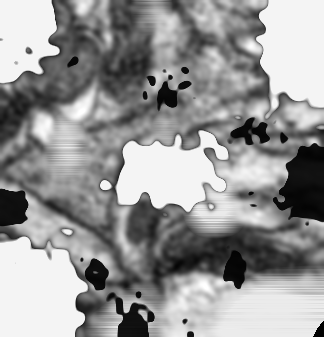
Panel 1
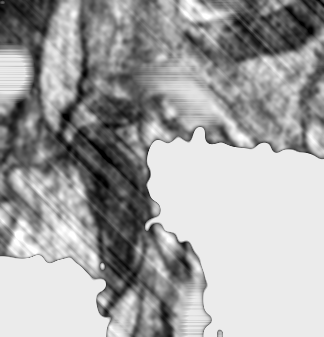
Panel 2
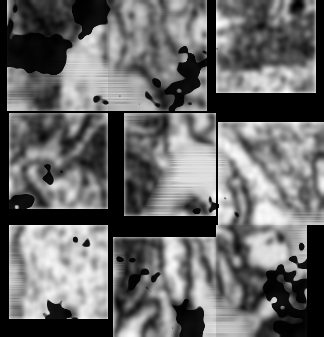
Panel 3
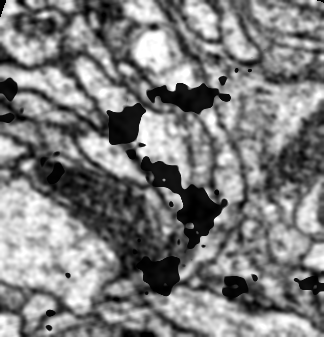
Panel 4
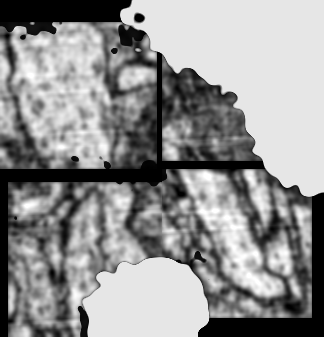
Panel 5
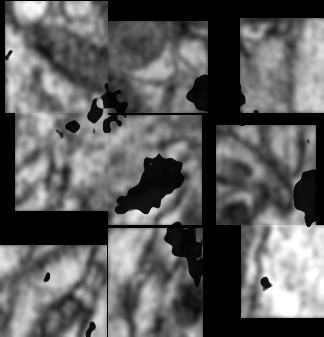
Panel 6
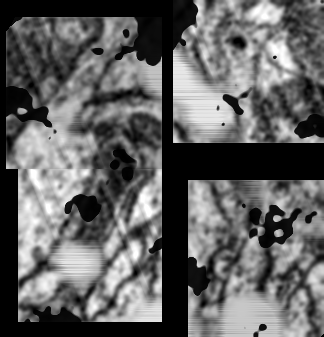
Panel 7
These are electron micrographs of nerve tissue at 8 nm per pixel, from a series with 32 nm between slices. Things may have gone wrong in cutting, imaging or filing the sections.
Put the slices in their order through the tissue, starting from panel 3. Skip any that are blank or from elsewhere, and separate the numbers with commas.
3, 2, 4, 1, 7, 6, 5

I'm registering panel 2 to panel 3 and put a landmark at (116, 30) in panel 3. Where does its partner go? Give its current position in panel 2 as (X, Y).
(106, 14)

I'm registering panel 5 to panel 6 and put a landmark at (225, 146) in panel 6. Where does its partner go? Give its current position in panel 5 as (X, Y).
(24, 215)

